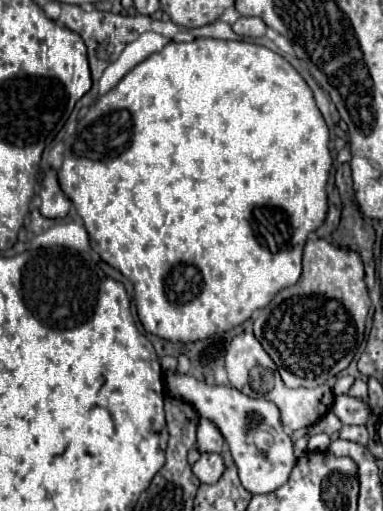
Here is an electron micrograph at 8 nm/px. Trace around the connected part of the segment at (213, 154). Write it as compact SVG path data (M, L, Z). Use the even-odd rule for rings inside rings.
M195 38L193 42L171 40L161 52L151 54L147 60L127 72L113 90L109 90L89 108L85 118L77 124L77 140L71 146L71 154L65 154L59 170L59 184L67 198L75 204L77 214L81 208L81 218L89 232L91 248L101 256L101 260L117 268L133 282L135 306L143 328L171 342L197 342L243 324L257 308L265 308L279 290L293 286L299 280L301 254L307 236L309 232L317 230L327 216L325 188L331 164L329 128L315 106L311 88L283 56L251 42Z

